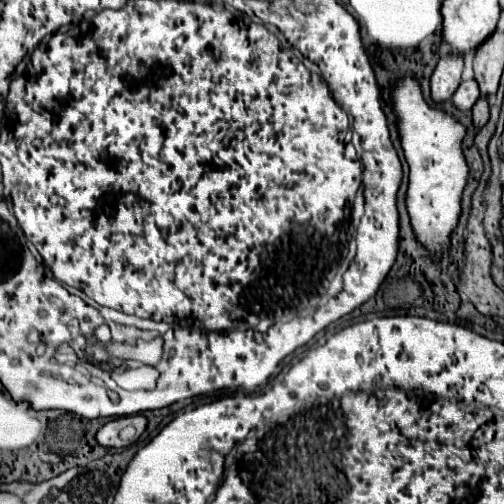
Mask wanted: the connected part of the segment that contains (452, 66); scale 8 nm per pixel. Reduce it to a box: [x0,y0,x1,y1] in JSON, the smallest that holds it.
[430,54,464,104]

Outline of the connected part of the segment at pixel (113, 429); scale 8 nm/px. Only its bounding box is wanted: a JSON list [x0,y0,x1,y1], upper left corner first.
[96,416,146,448]

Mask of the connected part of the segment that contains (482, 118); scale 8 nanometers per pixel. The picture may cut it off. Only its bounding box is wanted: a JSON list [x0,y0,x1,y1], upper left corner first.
[472,98,490,130]

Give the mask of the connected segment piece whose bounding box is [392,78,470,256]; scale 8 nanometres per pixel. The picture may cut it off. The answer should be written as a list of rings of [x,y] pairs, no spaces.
[[[402,78],[392,90],[394,112],[398,116],[398,130],[402,148],[410,166],[410,186],[406,194],[406,206],[416,232],[416,240],[432,254],[442,256],[448,248],[448,236],[452,234],[460,218],[460,196],[470,168],[462,156],[464,126],[438,106],[428,106],[422,98],[420,84],[414,78]]]

